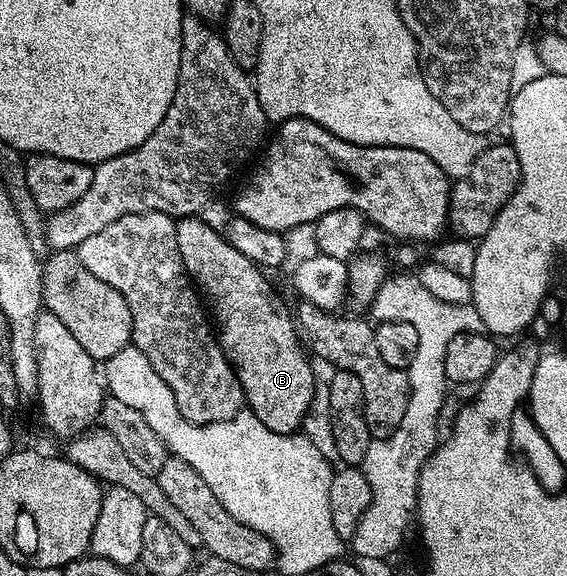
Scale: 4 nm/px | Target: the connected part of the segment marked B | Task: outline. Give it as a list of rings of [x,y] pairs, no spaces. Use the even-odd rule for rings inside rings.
[[[193,215],[183,216],[177,220],[177,245],[185,271],[195,281],[196,287],[206,297],[209,295],[213,299],[212,315],[215,320],[217,315],[221,348],[225,352],[225,357],[232,363],[237,373],[237,381],[245,391],[246,405],[271,430],[282,434],[296,433],[302,427],[311,406],[316,379],[312,376],[311,356],[309,352],[305,353],[306,345],[299,335],[294,313],[285,305],[284,298],[269,285],[268,278],[264,276],[266,273],[256,262],[241,254],[220,231],[217,233],[203,219],[205,218],[200,215]]]

